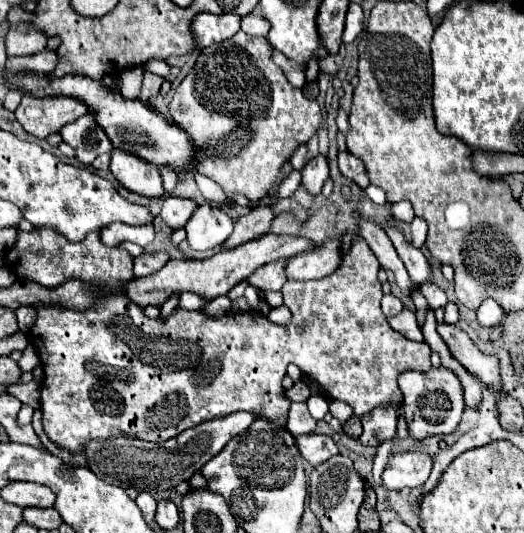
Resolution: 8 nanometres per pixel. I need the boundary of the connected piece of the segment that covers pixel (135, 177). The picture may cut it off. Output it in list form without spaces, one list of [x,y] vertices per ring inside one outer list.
[[[113,149],[111,153],[111,171],[119,179],[121,185],[127,189],[147,195],[147,197],[159,197],[163,193],[161,173],[155,165],[149,161],[135,157],[129,151]]]

